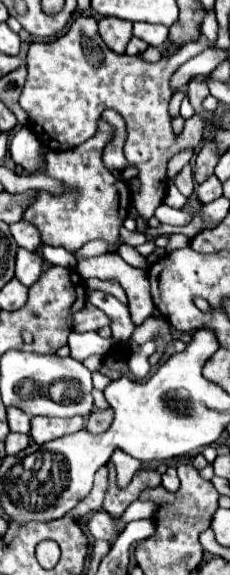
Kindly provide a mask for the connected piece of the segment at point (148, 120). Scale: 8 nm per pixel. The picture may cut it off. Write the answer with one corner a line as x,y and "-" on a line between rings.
80,16
70,24
62,38
30,44
26,58
28,78
20,96
20,106
28,114
28,124
38,140
50,150
70,150
80,146
95,134
100,114
106,108
116,110
126,122
124,156
138,168
140,190
132,196
132,204
140,216
150,220
166,196
170,158
186,148
198,148
204,134
200,116
192,116
184,130
174,134
172,118
168,114
172,98
168,82
186,60
204,52
208,46
208,38
200,34
198,40
184,44
178,54
160,58
158,62
146,62
140,56
112,52
100,38
96,20
92,16

